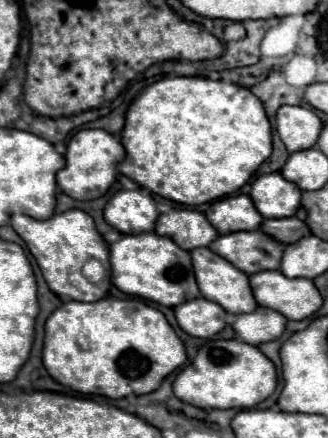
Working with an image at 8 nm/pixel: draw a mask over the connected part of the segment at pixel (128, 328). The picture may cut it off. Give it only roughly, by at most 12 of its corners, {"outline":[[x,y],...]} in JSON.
{"outline":[[60,304],[42,362],[62,386],[124,398],[186,362],[160,310]]}

